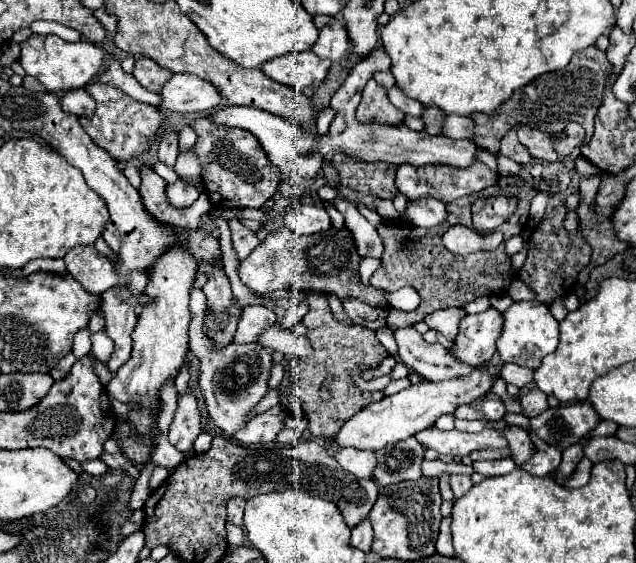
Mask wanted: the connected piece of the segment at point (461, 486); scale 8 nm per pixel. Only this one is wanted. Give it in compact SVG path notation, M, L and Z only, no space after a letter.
M451 476L451 488L453 488L455 500L463 498L471 490L471 486L473 486L473 482L469 476Z

